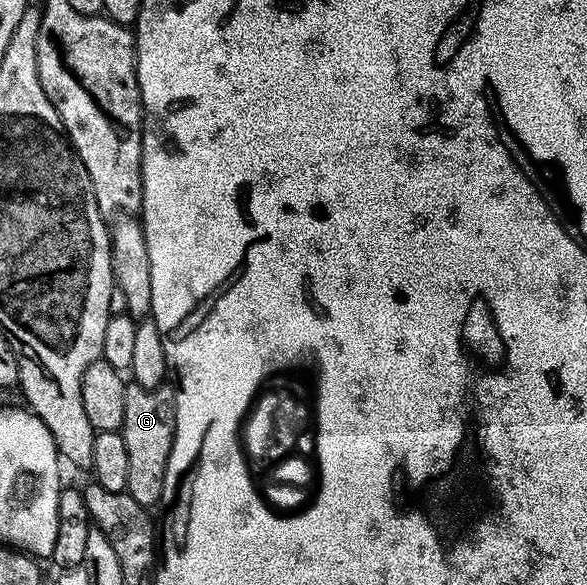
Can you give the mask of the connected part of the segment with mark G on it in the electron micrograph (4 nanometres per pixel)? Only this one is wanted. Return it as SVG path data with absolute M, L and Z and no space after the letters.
M129 382L125 386L123 398L123 426L120 433L123 442L127 442L127 486L125 491L139 502L139 506L152 509L160 505L163 494L163 478L167 462L171 458L177 413L175 400L165 390L144 388Z

